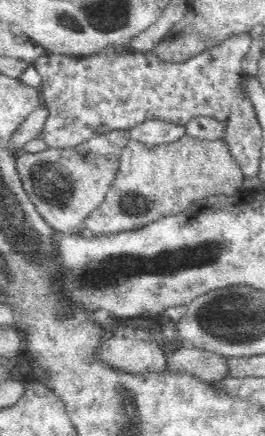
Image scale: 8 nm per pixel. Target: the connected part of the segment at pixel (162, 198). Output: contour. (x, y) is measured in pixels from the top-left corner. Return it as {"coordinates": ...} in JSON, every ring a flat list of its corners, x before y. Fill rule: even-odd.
{"coordinates":[[185,134,174,142,145,145,131,138,121,153,119,171,106,193,106,198,85,219,83,234,111,235,145,227,159,218,186,210,195,200,203,199,208,195,233,195,242,189,243,180,244,175,239,164,232,158,227,144,222,139,207,141]]}

